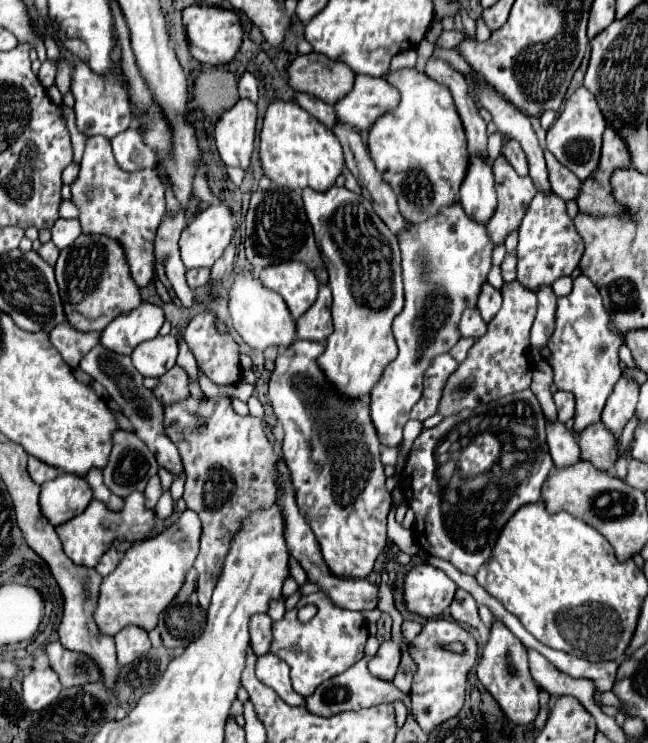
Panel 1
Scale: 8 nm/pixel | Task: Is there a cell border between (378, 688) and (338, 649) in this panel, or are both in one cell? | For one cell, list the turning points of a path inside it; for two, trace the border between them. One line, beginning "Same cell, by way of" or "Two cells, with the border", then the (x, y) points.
Two cells, with the border (306, 697), (312, 696), (325, 680), (330, 680), (352, 668), (363, 657), (370, 635)

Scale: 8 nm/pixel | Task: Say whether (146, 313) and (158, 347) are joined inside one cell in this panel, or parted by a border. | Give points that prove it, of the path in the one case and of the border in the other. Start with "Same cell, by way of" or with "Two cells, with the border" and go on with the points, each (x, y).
Two cells, with the border (130, 355), (132, 355), (133, 350), (135, 350), (135, 348), (139, 344), (152, 340), (153, 338), (156, 338), (159, 335)

